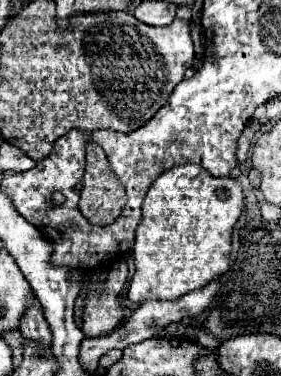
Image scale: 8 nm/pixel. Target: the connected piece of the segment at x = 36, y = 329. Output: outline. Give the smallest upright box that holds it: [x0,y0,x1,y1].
[21,294,51,346]

